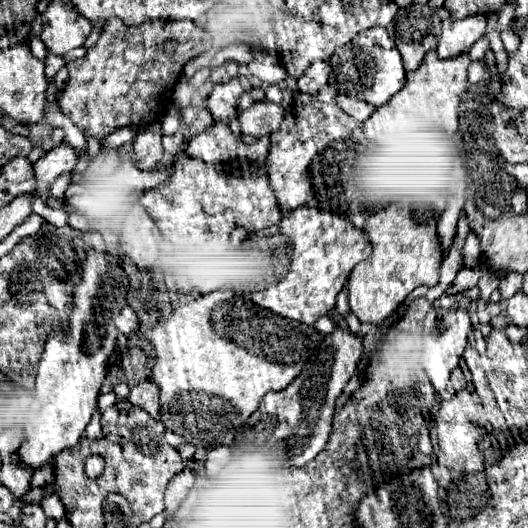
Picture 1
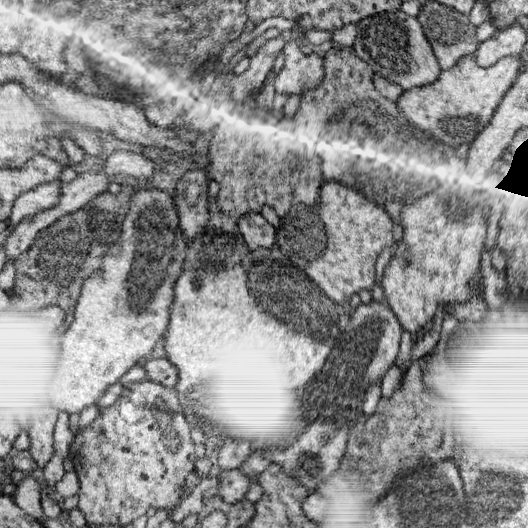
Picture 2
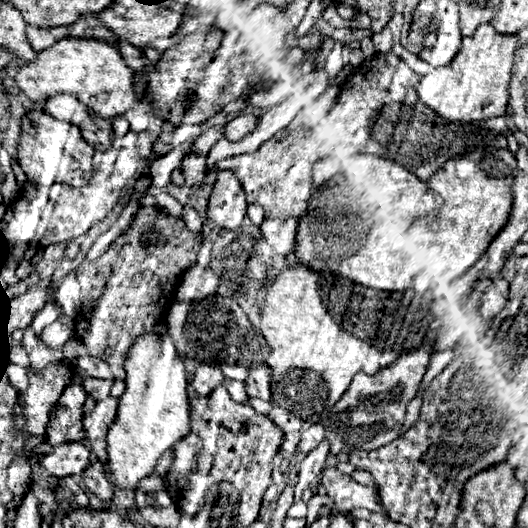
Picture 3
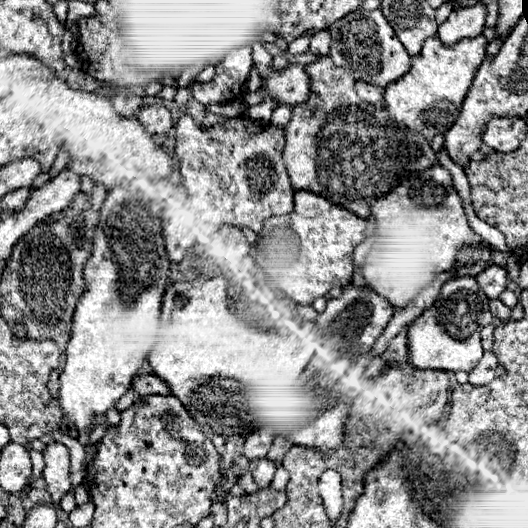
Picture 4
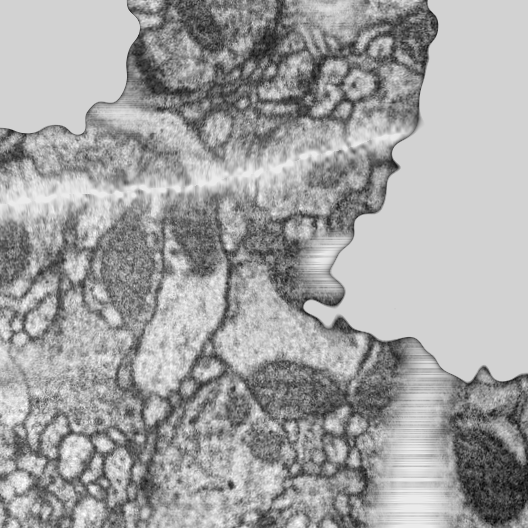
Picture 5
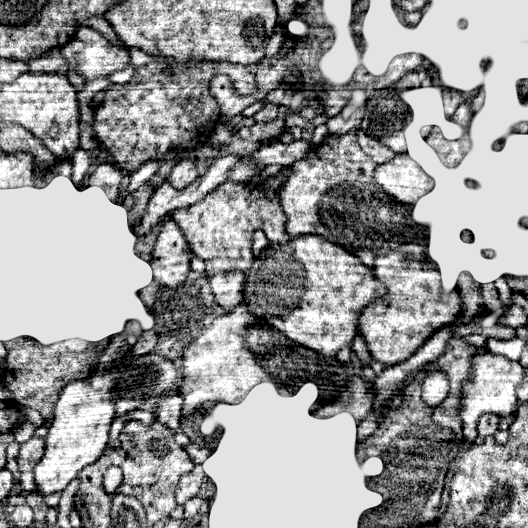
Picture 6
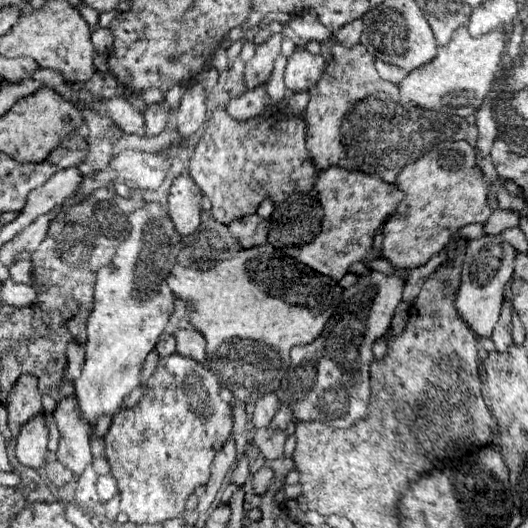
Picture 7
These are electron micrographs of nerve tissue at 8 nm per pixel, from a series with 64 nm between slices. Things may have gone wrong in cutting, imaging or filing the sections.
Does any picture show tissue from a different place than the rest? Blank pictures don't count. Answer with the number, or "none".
none

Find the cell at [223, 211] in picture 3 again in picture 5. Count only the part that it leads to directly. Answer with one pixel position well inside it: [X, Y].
[233, 223]

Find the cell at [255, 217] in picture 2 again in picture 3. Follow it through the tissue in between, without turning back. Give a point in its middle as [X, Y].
[280, 234]

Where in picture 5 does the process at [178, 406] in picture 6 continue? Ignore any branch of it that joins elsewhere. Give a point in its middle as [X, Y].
[207, 369]

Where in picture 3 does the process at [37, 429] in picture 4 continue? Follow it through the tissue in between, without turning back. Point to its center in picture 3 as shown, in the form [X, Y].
[46, 386]

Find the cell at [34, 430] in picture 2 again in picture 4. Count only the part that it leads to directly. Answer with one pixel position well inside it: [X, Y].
[58, 477]

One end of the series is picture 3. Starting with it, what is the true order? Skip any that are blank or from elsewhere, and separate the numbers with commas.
3, 6, 1, 7, 2, 4, 5

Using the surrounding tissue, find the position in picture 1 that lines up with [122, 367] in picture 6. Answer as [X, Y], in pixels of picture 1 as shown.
[103, 337]

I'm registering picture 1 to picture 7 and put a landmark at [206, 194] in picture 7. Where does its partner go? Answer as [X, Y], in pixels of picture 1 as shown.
[167, 230]

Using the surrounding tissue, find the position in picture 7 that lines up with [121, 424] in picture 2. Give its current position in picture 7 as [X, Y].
[155, 409]

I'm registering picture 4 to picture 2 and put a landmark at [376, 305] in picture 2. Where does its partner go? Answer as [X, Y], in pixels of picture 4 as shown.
[355, 297]

